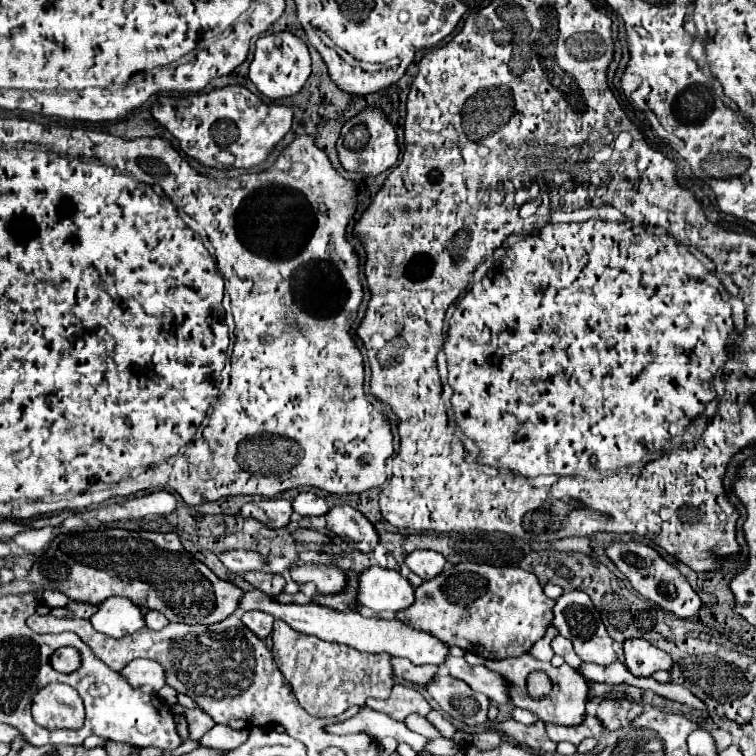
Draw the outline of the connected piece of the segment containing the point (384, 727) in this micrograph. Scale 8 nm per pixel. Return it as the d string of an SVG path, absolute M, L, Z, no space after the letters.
M362 706L360 712L344 722L336 722L336 724L328 724L324 728L330 734L368 734L372 740L382 740L386 736L394 738L396 742L406 742L410 744L416 752L422 752L426 738L408 730L404 722L398 722L382 712L376 712L368 706Z

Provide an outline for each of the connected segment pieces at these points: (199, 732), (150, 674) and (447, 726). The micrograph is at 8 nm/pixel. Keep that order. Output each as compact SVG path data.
M184 710L182 714L188 720L188 732L190 732L188 738L190 740L200 740L210 730L210 726L214 726L214 720L202 710Z
M134 660L122 670L122 674L130 680L130 684L134 684L134 688L148 694L156 694L166 684L166 672L162 664L154 660Z
M431 710L426 718L438 729L442 735L444 735L444 738L452 739L456 729L438 711Z

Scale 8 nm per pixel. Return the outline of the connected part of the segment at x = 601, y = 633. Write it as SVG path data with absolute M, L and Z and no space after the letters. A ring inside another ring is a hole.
M574 590L574 592L564 592L556 606L554 606L554 620L552 620L554 628L572 642L574 652L578 654L578 658L582 662L594 662L594 664L602 664L608 666L612 662L616 662L616 652L612 646L612 638L606 632L606 626L602 624L600 614L596 612L590 596L582 590Z

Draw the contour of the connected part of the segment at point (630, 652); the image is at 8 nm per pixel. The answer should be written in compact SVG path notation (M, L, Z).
M642 638L626 640L624 642L624 656L626 656L626 666L636 676L650 676L656 670L672 668L670 656Z

